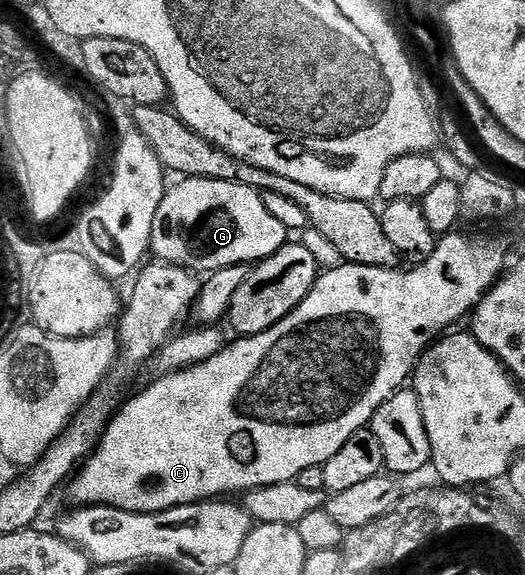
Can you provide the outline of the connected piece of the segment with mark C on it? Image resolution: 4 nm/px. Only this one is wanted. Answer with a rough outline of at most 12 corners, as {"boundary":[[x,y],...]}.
{"boundary":[[339,264],[112,415],[66,491],[157,514],[323,466],[504,273]]}

